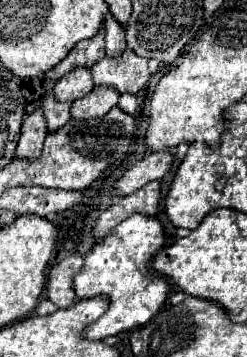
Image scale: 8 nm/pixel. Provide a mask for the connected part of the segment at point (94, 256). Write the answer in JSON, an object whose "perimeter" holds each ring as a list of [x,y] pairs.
{"perimeter":[[[131,214],[131,218],[123,220],[119,226],[115,226],[115,230],[95,244],[95,248],[87,254],[81,272],[75,276],[75,294],[79,298],[105,294],[109,296],[111,304],[109,310],[83,332],[85,338],[99,340],[119,332],[135,330],[145,326],[163,308],[171,286],[165,276],[159,276],[155,270],[151,270],[151,262],[153,256],[163,250],[165,242],[167,232],[159,218]]]}

